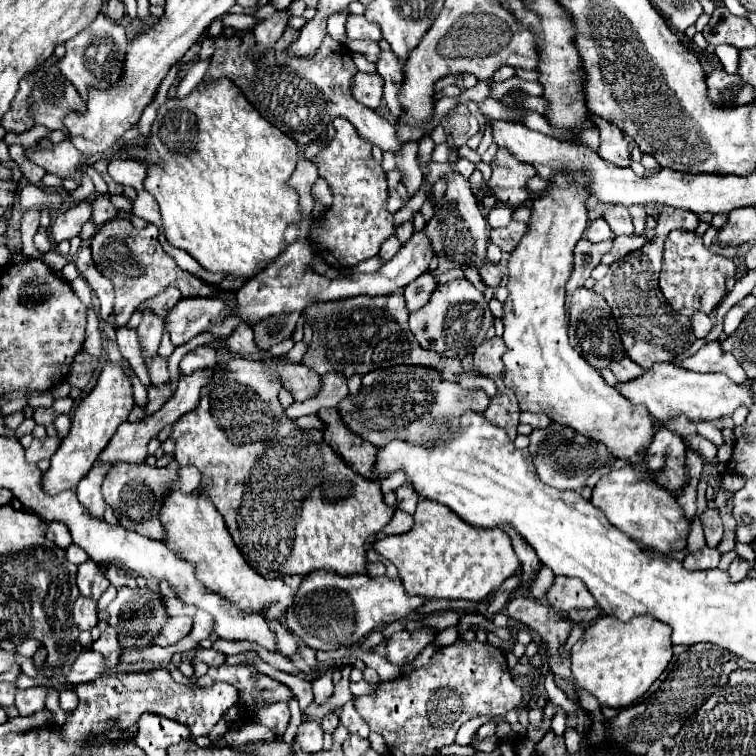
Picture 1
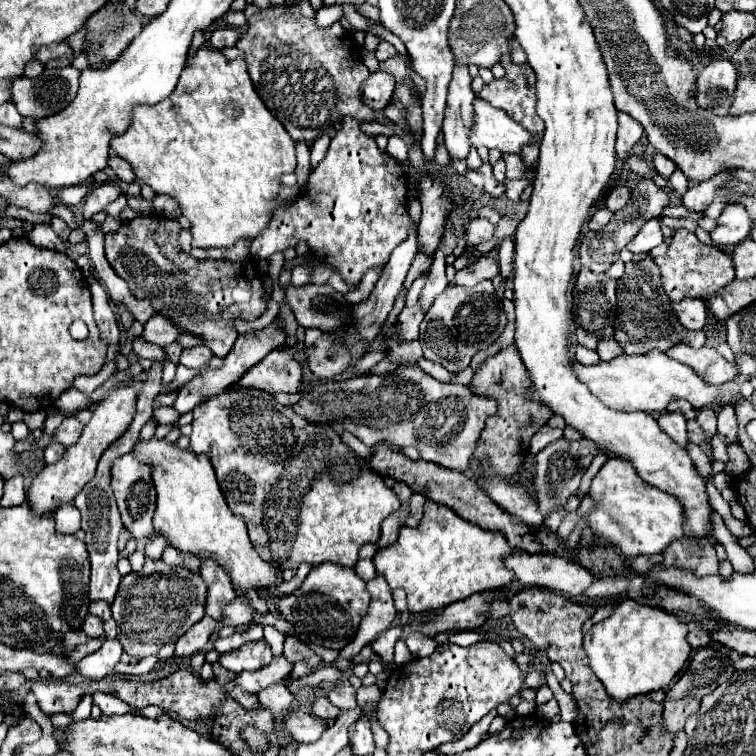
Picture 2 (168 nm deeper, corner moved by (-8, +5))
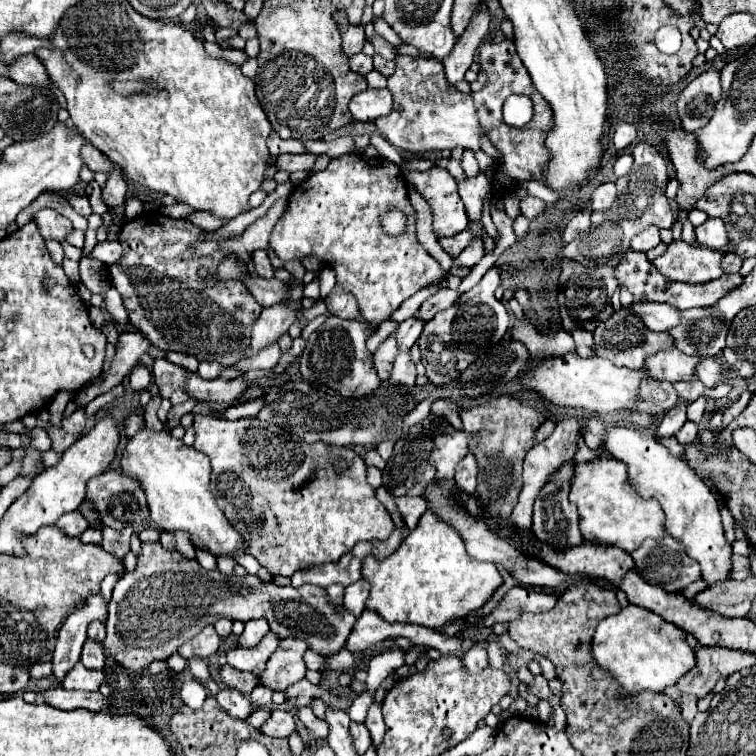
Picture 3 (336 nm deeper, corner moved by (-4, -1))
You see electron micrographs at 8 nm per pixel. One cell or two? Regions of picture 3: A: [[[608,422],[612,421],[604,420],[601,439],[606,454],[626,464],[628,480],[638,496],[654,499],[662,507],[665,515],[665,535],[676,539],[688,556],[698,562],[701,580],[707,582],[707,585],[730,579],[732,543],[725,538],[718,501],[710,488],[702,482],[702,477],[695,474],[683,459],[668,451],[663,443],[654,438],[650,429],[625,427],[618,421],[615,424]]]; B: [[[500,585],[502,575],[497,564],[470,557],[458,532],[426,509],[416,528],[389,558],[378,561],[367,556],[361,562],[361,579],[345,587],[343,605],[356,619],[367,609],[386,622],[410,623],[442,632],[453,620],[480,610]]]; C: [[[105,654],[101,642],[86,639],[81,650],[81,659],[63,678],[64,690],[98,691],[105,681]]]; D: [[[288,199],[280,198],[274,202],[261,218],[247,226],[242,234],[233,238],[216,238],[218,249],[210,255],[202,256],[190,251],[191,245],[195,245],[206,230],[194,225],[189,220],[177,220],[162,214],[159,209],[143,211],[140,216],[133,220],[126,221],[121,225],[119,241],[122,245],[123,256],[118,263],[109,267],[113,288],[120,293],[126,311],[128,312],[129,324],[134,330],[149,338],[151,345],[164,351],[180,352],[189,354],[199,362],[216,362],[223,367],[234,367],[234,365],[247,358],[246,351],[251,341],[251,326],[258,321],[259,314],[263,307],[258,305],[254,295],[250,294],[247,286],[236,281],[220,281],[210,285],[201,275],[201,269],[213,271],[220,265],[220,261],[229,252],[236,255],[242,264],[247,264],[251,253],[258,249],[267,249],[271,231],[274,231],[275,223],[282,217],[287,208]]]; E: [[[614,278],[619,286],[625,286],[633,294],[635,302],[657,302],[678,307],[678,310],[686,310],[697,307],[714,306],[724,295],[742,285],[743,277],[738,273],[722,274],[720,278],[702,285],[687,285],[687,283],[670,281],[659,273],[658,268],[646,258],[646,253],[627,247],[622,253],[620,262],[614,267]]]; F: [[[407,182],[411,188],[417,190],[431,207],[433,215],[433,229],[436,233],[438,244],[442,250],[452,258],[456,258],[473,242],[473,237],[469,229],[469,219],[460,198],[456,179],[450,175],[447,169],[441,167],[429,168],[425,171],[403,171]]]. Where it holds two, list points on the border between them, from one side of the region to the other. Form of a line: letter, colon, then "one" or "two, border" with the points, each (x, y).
A: one
B: two, border (361, 578), (370, 586), (365, 603), (366, 608)
C: two, border (79, 662), (89, 669), (102, 669), (104, 671)
D: one
E: one
F: two, border (467, 229), (463, 229), (453, 235), (437, 237)

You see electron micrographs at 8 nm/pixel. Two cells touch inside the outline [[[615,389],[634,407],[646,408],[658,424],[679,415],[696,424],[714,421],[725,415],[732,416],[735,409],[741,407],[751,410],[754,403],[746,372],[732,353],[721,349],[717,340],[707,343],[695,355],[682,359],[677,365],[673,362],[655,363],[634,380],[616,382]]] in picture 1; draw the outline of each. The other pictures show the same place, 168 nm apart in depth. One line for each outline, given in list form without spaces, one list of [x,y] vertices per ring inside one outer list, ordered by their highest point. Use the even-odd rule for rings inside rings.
[[[711,341],[695,355],[678,363],[679,367],[699,373],[724,373],[733,383],[748,383],[746,372],[735,360],[734,355],[721,349],[720,343]]]
[[[673,362],[655,363],[650,369],[634,380],[616,382],[615,389],[634,407],[646,408],[651,418],[660,423],[679,415],[686,416],[693,423],[714,421],[721,417],[732,416],[735,409],[745,407],[751,410],[754,403],[749,383],[736,384],[724,373],[699,373],[688,371]]]

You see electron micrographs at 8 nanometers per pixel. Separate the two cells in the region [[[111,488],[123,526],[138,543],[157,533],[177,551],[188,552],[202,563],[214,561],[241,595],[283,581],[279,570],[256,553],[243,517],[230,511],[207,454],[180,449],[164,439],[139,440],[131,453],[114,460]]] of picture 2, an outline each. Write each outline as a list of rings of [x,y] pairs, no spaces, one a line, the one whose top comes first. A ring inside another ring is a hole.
[[[154,437],[150,441],[137,441],[131,453],[152,466],[152,481],[157,493],[153,526],[167,545],[196,556],[202,563],[214,561],[219,564],[225,575],[230,576],[233,590],[238,594],[281,584],[279,570],[256,553],[243,517],[230,511],[207,454],[183,450],[175,443]]]
[[[133,453],[125,454],[114,460],[111,469],[111,488],[113,490],[121,520],[125,529],[138,543],[150,539],[155,534],[153,526],[156,511],[157,493],[152,481],[152,466],[144,464]]]

